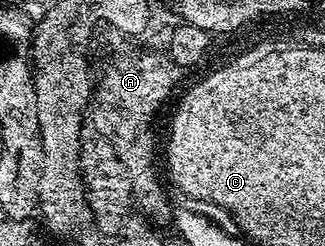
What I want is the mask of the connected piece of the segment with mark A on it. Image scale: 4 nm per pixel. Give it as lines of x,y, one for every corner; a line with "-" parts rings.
122,47
106,63
102,76
96,79
96,99
106,107
114,110
118,120
114,123
112,142
120,161
126,166
130,174
130,184
134,190
134,203
158,227
170,227
172,223
172,206
167,198
167,192
158,184
158,175
154,172
154,139
150,136
150,126
162,107
162,102
174,91
178,83
180,68
170,59
169,54
158,51
141,51
138,47

